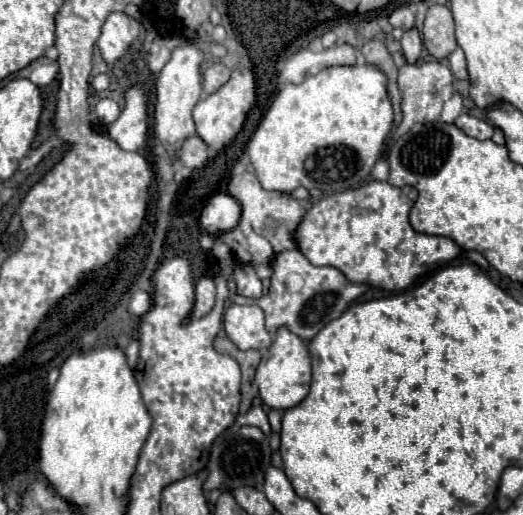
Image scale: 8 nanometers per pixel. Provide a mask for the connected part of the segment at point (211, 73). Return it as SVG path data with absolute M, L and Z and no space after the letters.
M213 63L203 71L203 91L205 93L215 93L223 83L227 83L231 75L231 69L227 69L221 63Z

